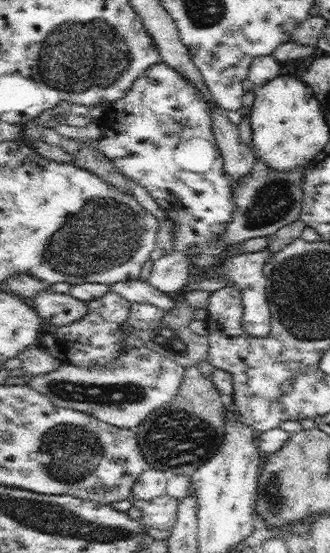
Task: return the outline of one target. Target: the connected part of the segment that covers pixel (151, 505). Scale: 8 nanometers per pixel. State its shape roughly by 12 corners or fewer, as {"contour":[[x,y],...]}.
{"contour":[[133,497],[148,528],[171,532],[179,521],[180,499]]}

